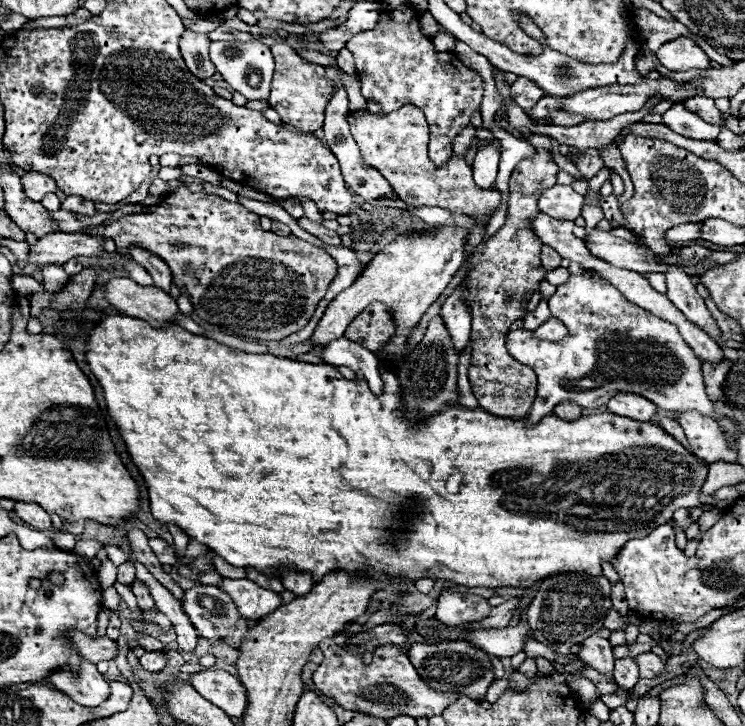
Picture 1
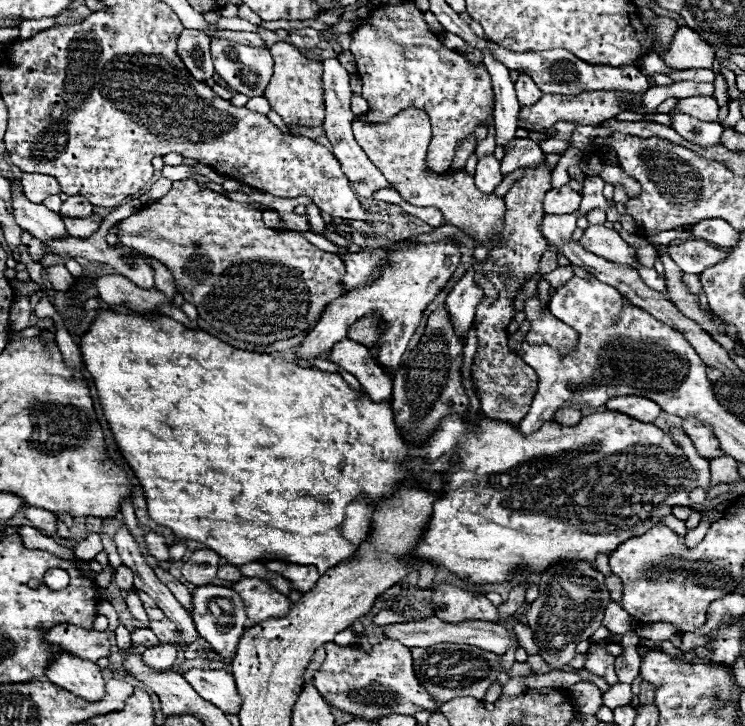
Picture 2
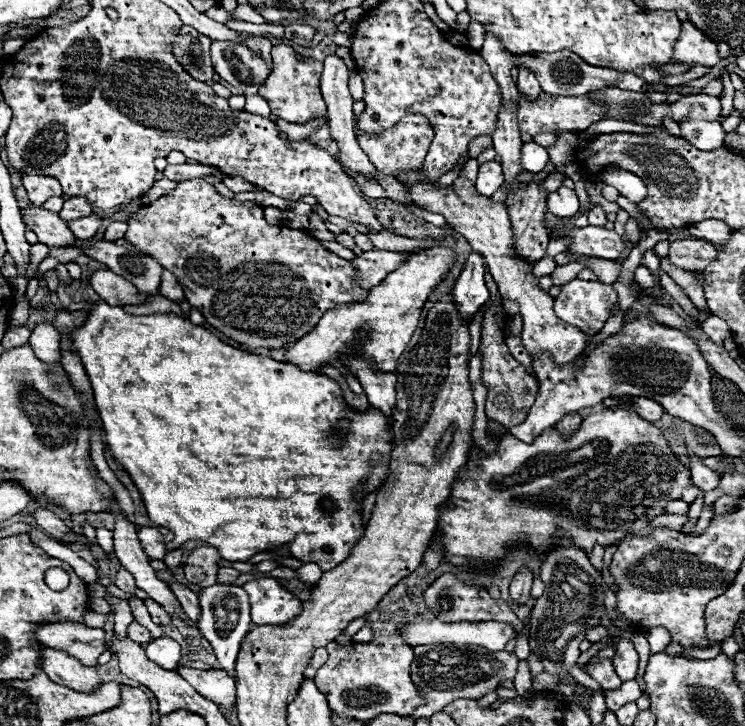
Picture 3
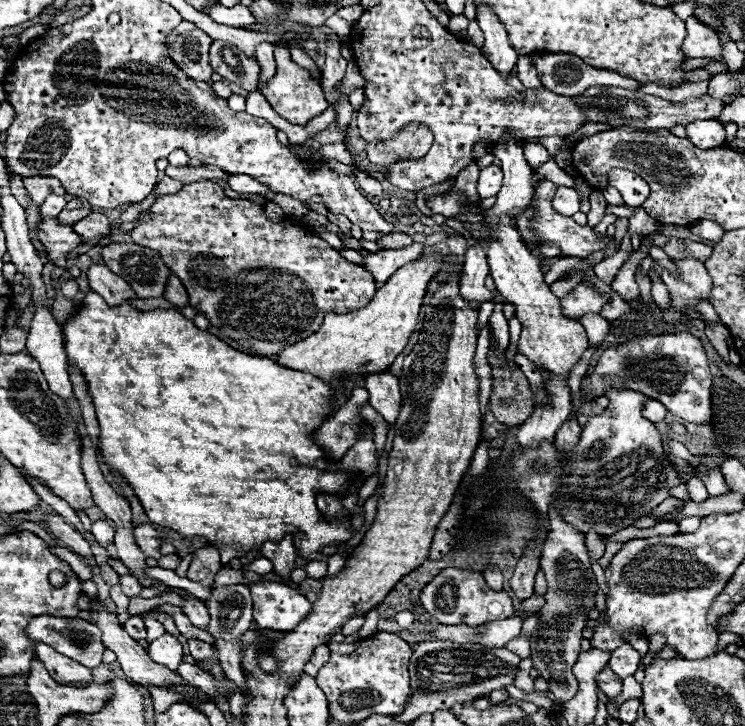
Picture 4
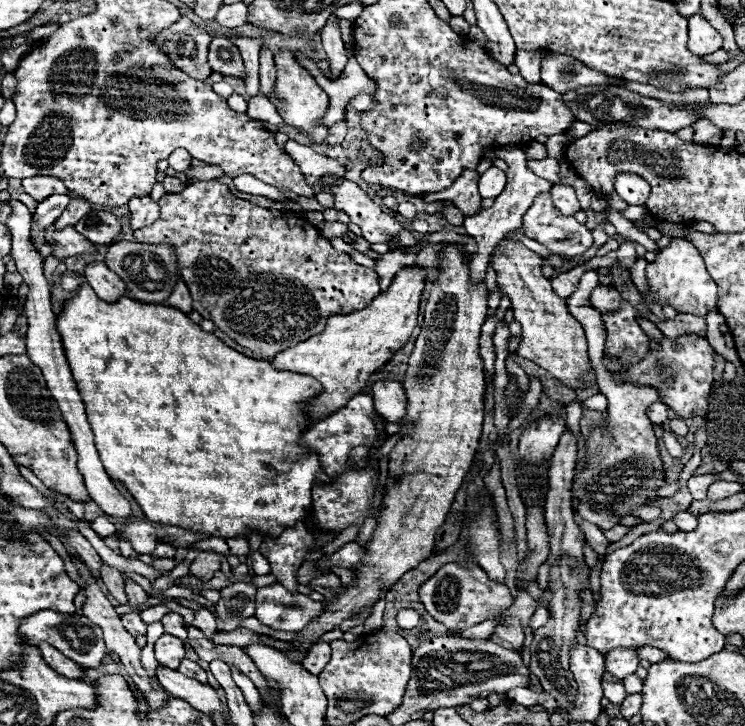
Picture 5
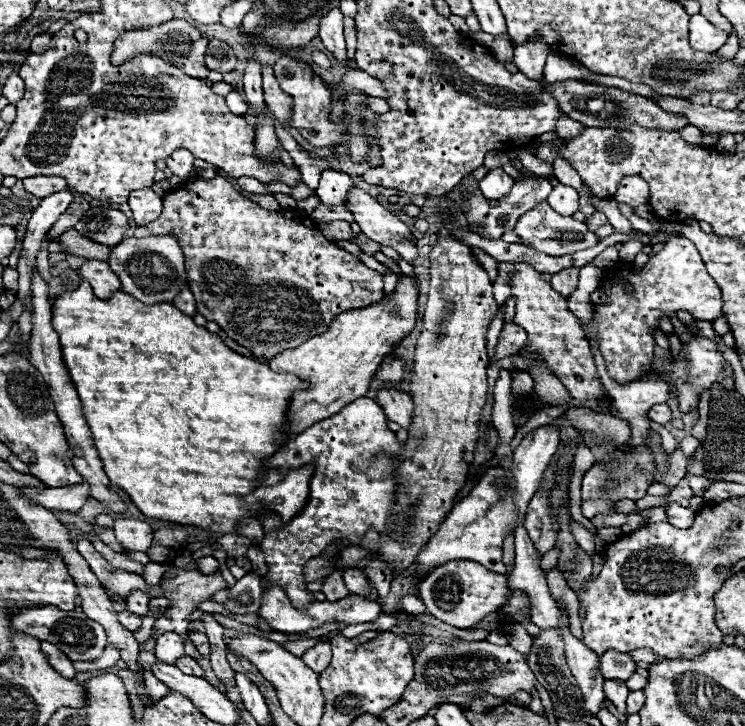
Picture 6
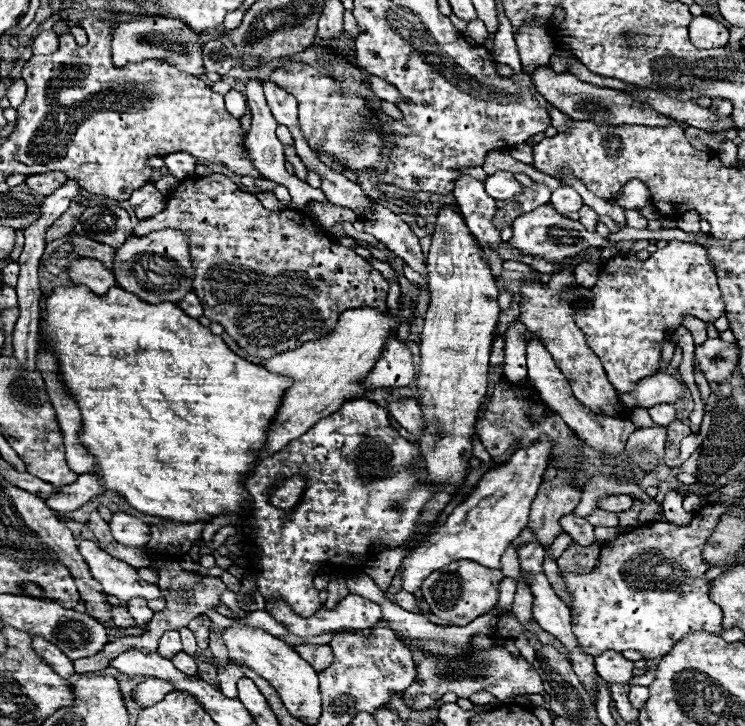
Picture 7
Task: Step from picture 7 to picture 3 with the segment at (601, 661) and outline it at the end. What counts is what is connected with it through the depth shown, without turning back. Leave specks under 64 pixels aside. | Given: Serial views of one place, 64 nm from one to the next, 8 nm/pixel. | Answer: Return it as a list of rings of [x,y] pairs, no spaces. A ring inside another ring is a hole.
[[[620,638],[616,644],[616,654],[612,658],[616,674],[622,682],[634,680],[638,672],[638,652],[634,650],[634,644],[628,638]]]

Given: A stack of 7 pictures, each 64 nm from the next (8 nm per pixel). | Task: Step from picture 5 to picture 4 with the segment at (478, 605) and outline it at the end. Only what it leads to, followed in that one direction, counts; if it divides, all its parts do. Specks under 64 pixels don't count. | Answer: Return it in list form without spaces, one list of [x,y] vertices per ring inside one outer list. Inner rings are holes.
[[[446,568],[442,570],[430,584],[424,586],[420,600],[424,608],[440,622],[440,624],[486,624],[494,620],[506,620],[516,616],[512,598],[506,592],[492,592],[482,574],[472,572],[472,570],[456,570],[456,568]]]

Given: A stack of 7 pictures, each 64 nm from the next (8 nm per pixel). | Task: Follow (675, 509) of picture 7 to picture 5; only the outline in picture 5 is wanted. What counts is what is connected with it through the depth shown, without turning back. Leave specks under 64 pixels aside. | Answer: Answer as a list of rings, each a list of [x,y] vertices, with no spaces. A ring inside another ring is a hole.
[[[678,512],[672,520],[674,520],[674,524],[678,526],[678,530],[682,530],[682,532],[692,532],[692,530],[696,530],[696,526],[698,526],[696,516],[692,516],[692,514],[688,514],[688,512]]]

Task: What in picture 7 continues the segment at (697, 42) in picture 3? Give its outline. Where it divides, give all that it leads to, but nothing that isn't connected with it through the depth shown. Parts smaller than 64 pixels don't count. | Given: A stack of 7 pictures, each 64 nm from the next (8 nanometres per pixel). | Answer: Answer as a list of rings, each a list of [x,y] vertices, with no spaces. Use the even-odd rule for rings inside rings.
[[[694,16],[690,22],[690,40],[696,48],[722,48],[728,42],[728,28],[708,16]]]

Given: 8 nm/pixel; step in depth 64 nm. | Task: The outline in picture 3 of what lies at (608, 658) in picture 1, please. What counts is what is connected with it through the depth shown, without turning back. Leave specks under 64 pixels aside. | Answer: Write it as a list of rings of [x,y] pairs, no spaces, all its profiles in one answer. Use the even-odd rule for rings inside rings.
[[[598,660],[598,664],[588,664],[588,674],[602,686],[602,690],[616,690],[622,680],[618,680],[612,660]]]

